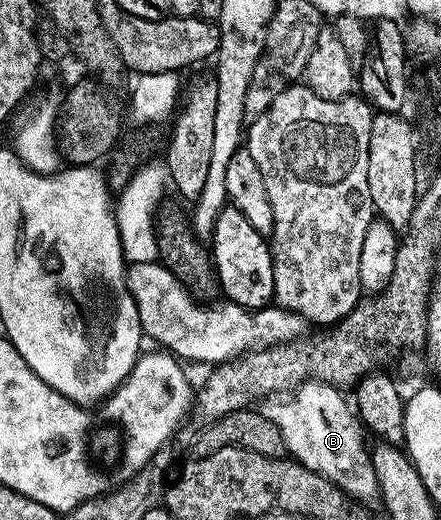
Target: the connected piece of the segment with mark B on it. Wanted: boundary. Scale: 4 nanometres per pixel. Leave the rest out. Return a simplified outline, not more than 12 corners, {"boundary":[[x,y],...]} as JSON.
{"boundary":[[306,380],[267,415],[286,451],[362,504],[381,489],[338,387]]}

